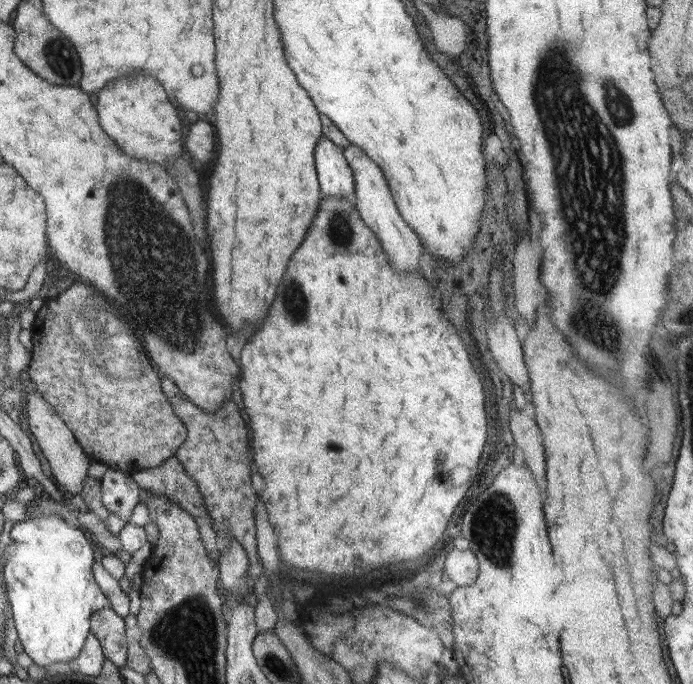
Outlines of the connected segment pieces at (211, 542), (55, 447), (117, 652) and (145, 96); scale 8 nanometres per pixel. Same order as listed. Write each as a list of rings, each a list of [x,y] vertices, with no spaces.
[[[170,456],[165,459],[165,462],[163,462],[161,466],[145,467],[143,470],[131,474],[130,477],[137,484],[138,488],[143,488],[145,491],[153,493],[153,495],[159,495],[169,499],[171,503],[175,503],[181,510],[184,510],[194,518],[199,537],[201,537],[201,542],[205,546],[207,556],[218,566],[218,556],[220,552],[216,547],[218,540],[213,530],[212,521],[205,510],[203,499],[201,499],[201,494],[195,485],[195,481],[187,477],[187,473],[185,473],[183,467],[177,463],[176,458]]]
[[[36,390],[29,391],[26,399],[25,414],[29,432],[31,432],[33,440],[35,440],[35,444],[39,446],[47,464],[51,467],[53,484],[59,484],[61,490],[65,490],[71,495],[79,495],[81,489],[83,489],[83,481],[87,476],[87,468],[91,463],[91,459],[82,451],[71,431]]]
[[[104,607],[96,610],[90,618],[90,633],[99,641],[103,656],[116,667],[126,664],[127,640],[123,618]]]
[[[120,76],[107,82],[97,92],[97,120],[101,130],[129,158],[142,159],[162,165],[169,158],[181,156],[184,144],[181,120],[166,97],[162,86],[150,76]]]

